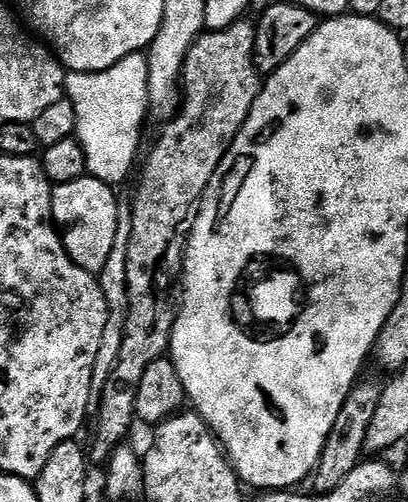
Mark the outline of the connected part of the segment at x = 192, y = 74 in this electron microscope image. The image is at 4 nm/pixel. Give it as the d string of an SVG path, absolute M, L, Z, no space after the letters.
M242 19L235 22L231 27L226 29L214 29L206 31L197 38L197 42L191 47L191 51L185 60L185 66L181 72L181 84L183 92L181 95L180 110L174 115L170 121L164 122L160 126L161 134L157 137L157 142L149 149L149 154L145 157L145 166L141 169L141 182L137 185L137 194L131 198L133 207L133 218L131 219L131 243L127 247L127 287L129 288L129 314L127 315L127 323L125 324L125 334L123 335L123 347L119 351L119 359L115 363L115 367L107 383L103 387L103 391L99 394L99 401L101 401L101 418L98 419L97 425L97 442L93 445L93 453L91 449L91 457L101 463L108 462L110 453L122 444L121 441L129 433L129 428L135 425L135 418L137 412L135 411L135 395L139 382L143 379L144 373L147 372L147 367L151 367L151 363L155 363L155 359L166 356L169 351L169 344L171 343L171 335L173 328L177 322L177 315L179 312L179 282L183 277L183 270L185 268L185 247L187 238L191 228L191 222L197 212L198 205L201 204L201 196L207 191L207 187L211 183L211 179L215 175L215 171L219 167L219 163L223 163L225 152L233 145L233 141L239 135L239 131L243 127L243 123L247 123L247 115L251 115L251 107L255 103L255 99L261 93L263 84L263 74L257 67L257 60L255 59L255 35L257 30L254 22L249 19Z

